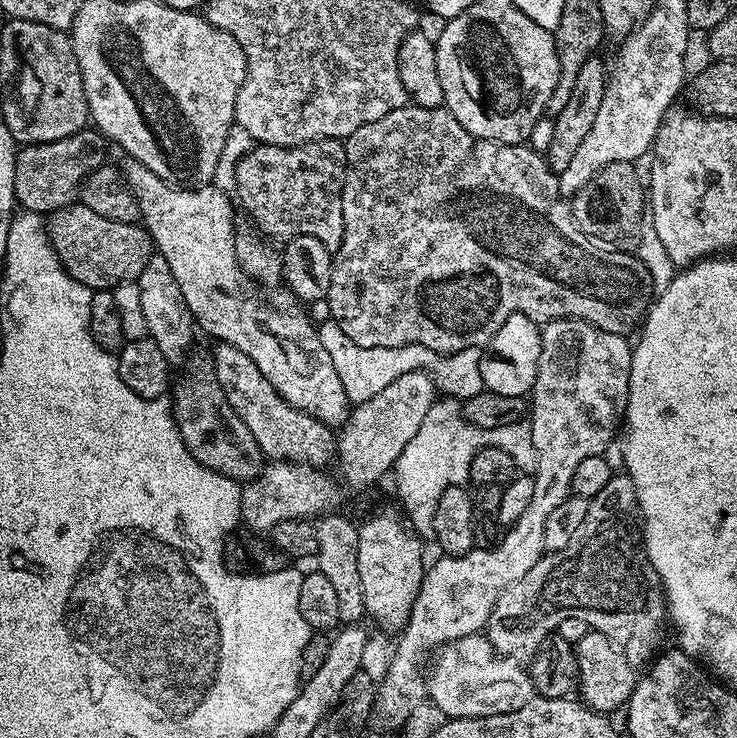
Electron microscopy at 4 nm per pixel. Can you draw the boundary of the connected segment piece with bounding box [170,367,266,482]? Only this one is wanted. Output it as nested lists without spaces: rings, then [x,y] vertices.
[[[207,367],[204,368],[196,368],[189,376],[182,377],[176,393],[175,388],[171,393],[170,407],[176,419],[176,429],[186,450],[190,450],[202,466],[237,482],[253,480],[260,475],[266,457],[260,451],[258,442],[254,442],[254,434],[246,430],[246,422],[242,422],[242,418],[234,414],[234,406],[226,402],[226,394],[215,375]]]

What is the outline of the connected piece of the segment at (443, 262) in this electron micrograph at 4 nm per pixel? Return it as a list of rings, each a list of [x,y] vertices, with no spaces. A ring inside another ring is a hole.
[[[414,103],[390,110],[390,114],[378,118],[378,122],[358,126],[354,134],[346,137],[343,146],[348,163],[342,190],[344,229],[342,246],[334,253],[327,300],[330,302],[332,320],[340,327],[342,334],[350,338],[350,342],[363,348],[397,348],[417,344],[431,351],[449,354],[466,347],[483,348],[494,338],[494,334],[498,334],[498,330],[502,330],[502,322],[506,322],[506,318],[515,312],[526,314],[541,326],[549,320],[585,320],[619,336],[628,334],[632,327],[635,329],[643,321],[650,307],[650,277],[639,255],[603,247],[576,225],[569,201],[560,192],[559,175],[553,172],[547,159],[531,146],[480,140],[469,134],[447,108],[419,108]]]

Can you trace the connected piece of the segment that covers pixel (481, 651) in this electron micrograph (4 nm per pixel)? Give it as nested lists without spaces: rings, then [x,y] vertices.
[[[480,634],[458,638],[445,645],[435,653],[431,664],[432,673],[430,670],[426,676],[427,699],[433,700],[437,710],[445,712],[443,715],[448,718],[457,716],[478,718],[479,716],[506,714],[510,710],[518,710],[522,706],[526,706],[526,702],[530,702],[534,695],[532,677],[528,675],[527,671],[517,661],[497,654],[492,649],[492,643]]]

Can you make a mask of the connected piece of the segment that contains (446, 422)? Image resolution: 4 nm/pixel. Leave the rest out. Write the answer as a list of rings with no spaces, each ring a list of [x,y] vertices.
[[[440,398],[430,406],[430,414],[426,414],[426,422],[422,422],[420,435],[410,438],[406,442],[406,450],[396,459],[394,477],[396,476],[396,492],[404,503],[403,515],[413,532],[420,537],[421,541],[435,541],[434,534],[434,510],[438,510],[438,498],[447,488],[458,488],[469,483],[468,475],[470,466],[478,454],[480,448],[485,447],[486,432],[476,428],[469,420],[465,419],[462,404],[459,399]]]

